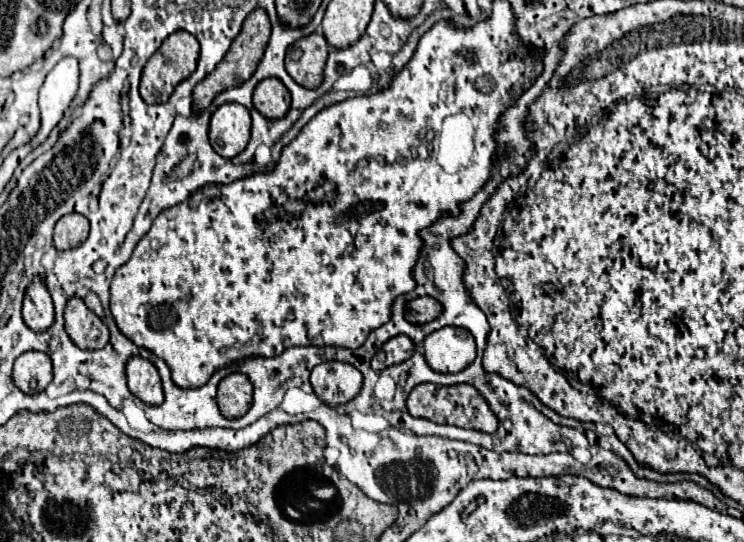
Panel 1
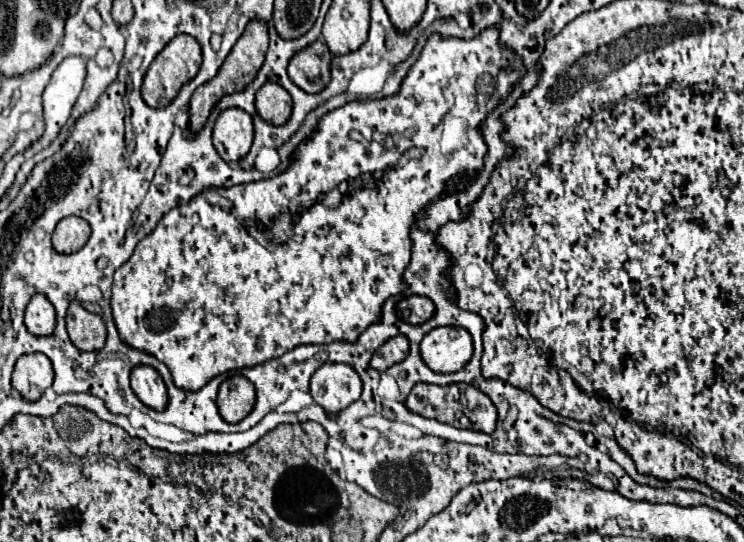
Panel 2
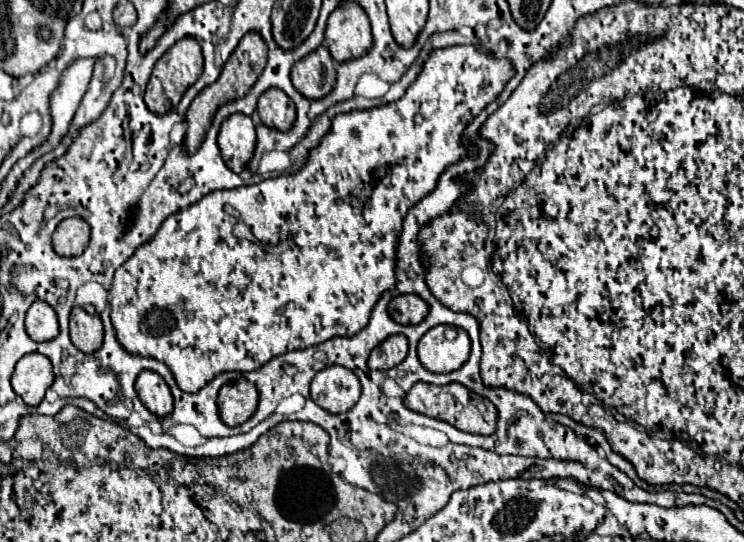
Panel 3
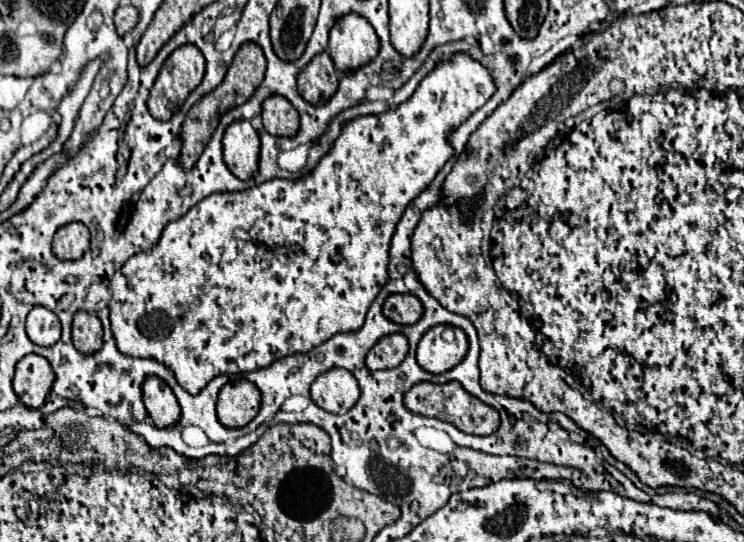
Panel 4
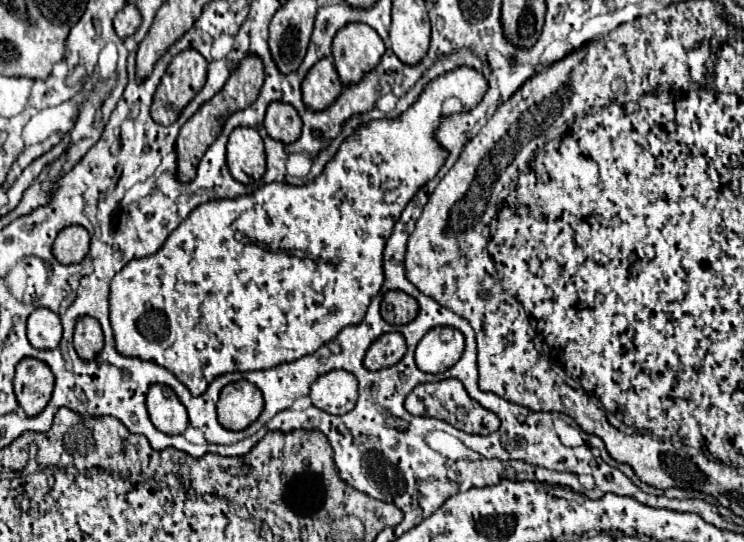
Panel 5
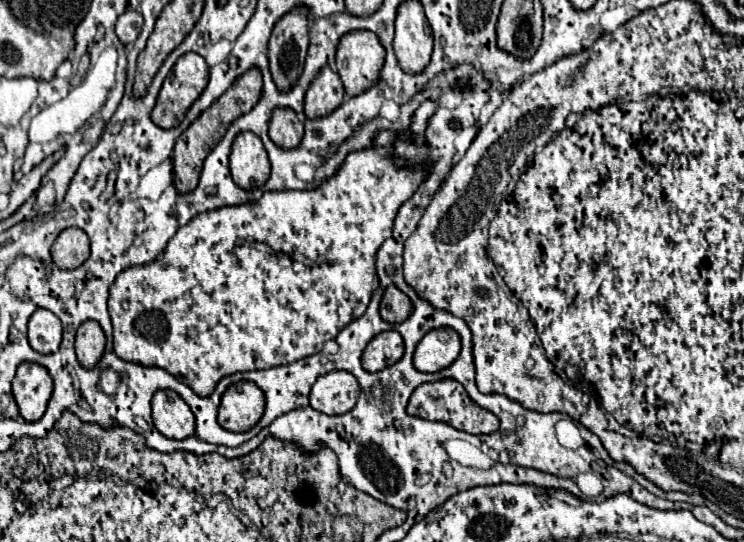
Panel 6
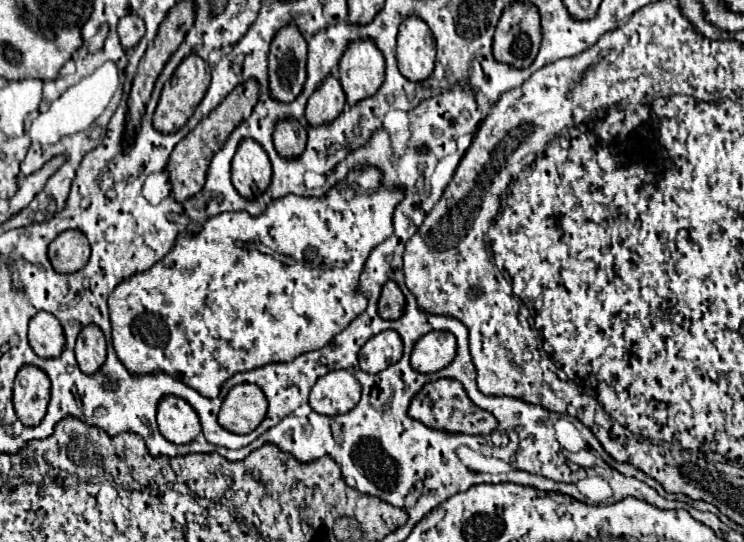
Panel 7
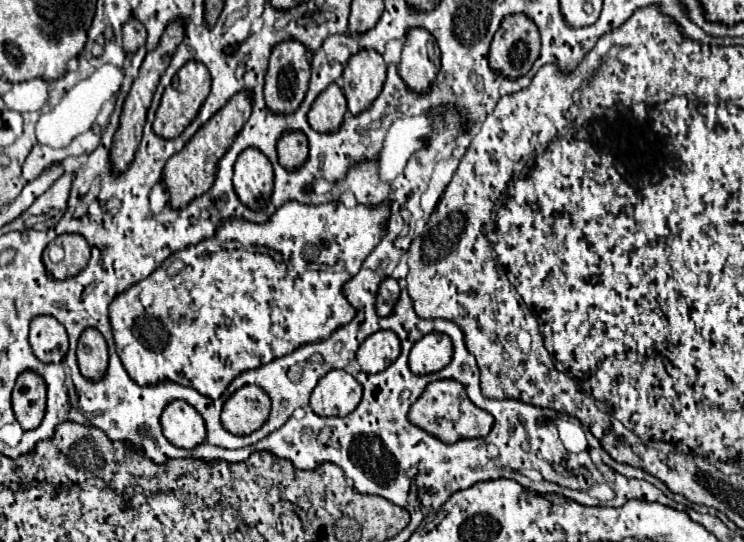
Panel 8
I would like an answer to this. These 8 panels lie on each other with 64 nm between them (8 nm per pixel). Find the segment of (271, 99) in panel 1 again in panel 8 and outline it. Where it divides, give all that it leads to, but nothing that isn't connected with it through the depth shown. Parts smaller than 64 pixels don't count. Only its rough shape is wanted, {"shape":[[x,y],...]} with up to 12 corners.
{"shape":[[302,132],[278,140],[278,158],[286,170],[308,160],[308,140]]}

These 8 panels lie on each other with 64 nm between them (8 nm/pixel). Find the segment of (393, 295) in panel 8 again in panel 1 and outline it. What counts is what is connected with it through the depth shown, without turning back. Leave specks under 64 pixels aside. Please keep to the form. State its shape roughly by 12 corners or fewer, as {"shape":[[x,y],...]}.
{"shape":[[430,296],[406,304],[406,320],[426,324],[442,312]]}

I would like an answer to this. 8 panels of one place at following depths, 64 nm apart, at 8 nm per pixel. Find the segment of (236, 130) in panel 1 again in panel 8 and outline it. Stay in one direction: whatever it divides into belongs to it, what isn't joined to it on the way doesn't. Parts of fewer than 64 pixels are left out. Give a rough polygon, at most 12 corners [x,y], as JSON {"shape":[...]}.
{"shape":[[256,148],[234,164],[234,190],[260,210],[274,190],[270,160]]}

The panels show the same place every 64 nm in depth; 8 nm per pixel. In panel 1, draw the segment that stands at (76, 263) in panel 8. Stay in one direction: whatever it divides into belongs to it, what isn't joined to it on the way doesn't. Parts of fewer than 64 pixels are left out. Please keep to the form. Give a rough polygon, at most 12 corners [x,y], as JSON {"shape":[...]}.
{"shape":[[80,214],[56,222],[56,250],[72,250],[86,242],[90,222]]}

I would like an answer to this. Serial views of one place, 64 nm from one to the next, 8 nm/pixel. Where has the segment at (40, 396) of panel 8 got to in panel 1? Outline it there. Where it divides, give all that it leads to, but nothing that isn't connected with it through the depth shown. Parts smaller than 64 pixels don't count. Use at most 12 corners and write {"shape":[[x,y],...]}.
{"shape":[[24,352],[14,362],[14,384],[40,394],[52,382],[44,352]]}

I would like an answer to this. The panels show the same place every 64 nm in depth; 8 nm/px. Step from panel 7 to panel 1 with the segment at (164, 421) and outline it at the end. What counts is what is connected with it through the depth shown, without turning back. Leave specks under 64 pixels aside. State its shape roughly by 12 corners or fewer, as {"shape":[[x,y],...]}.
{"shape":[[140,356],[126,366],[128,388],[160,406],[164,388],[156,366]]}

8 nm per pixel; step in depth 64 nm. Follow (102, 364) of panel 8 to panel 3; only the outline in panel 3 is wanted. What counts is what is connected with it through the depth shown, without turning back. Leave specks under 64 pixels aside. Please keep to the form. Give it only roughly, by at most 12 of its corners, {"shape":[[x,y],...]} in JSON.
{"shape":[[70,314],[70,340],[84,354],[102,346],[100,316]]}

